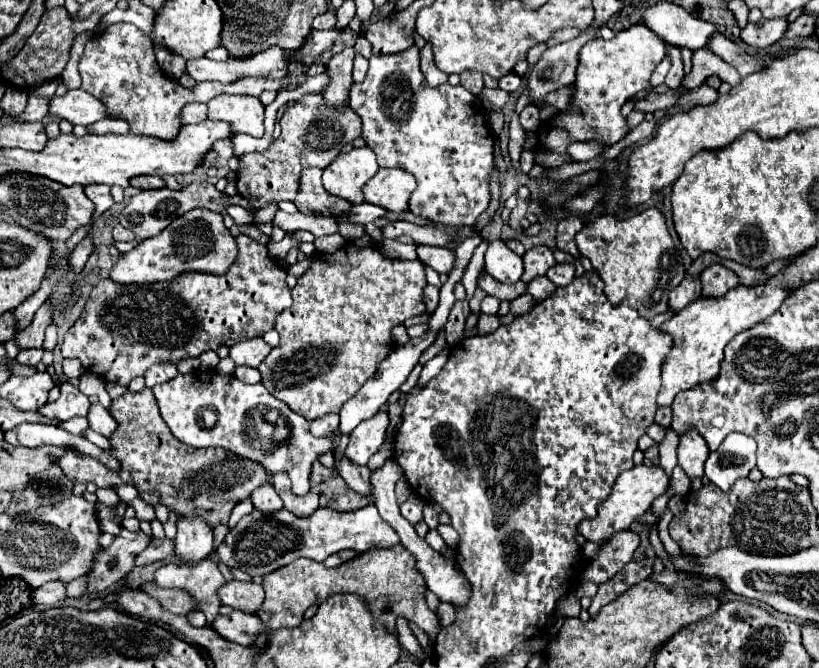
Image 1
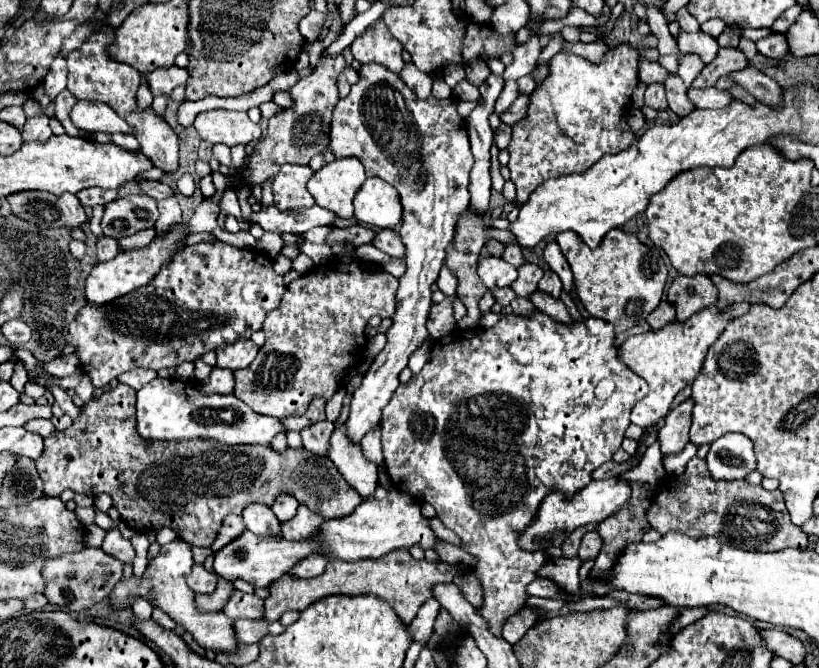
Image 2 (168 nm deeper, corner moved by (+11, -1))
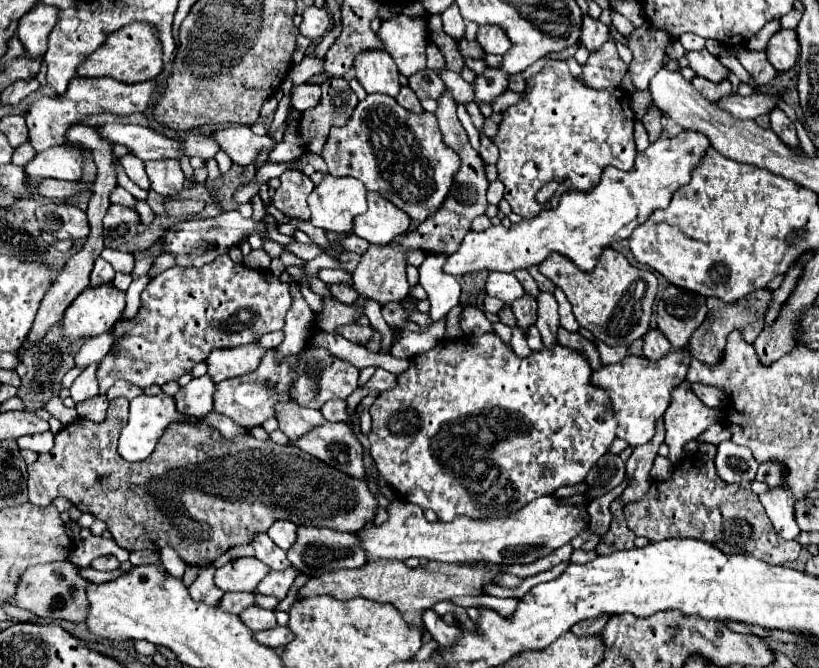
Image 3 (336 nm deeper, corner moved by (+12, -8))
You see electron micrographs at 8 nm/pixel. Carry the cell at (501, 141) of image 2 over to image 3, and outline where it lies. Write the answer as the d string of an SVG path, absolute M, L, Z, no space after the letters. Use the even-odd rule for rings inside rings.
M481 135L481 149L479 149L479 155L481 155L483 163L487 163L487 165L495 165L497 159L499 159L497 147L495 147L493 141L491 141L489 137L485 137L485 135Z

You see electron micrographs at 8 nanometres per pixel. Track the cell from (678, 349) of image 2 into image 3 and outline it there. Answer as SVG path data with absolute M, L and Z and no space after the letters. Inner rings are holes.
M671 349L667 357L649 361L645 357L625 357L615 365L605 365L593 373L595 387L603 387L611 399L615 419L619 423L617 437L629 447L649 443L655 433L655 421L665 413L671 401L671 391L685 379L691 355L687 349Z

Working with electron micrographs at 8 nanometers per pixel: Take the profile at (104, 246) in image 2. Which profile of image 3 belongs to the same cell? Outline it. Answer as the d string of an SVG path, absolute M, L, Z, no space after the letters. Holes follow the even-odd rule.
M97 259L95 261L95 267L93 267L93 271L91 271L91 287L99 287L99 285L107 285L107 283L113 283L113 279L115 279L115 271L113 271L113 267L105 261L105 259Z

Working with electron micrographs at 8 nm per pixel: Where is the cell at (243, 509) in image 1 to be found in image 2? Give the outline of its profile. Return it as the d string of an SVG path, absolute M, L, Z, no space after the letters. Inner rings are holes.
M228 514L228 516L224 518L224 524L222 524L222 528L220 528L220 532L218 532L214 544L212 544L212 550L218 552L218 550L220 550L222 546L226 546L230 540L238 538L242 532L244 532L244 522L242 522L242 518L236 516L236 514Z

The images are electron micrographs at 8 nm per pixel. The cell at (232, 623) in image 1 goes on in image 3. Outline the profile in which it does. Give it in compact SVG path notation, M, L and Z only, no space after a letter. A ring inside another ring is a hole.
M273 627L267 631L259 631L255 633L255 639L267 647L285 647L287 643L291 643L291 639L295 639L295 633L289 627Z

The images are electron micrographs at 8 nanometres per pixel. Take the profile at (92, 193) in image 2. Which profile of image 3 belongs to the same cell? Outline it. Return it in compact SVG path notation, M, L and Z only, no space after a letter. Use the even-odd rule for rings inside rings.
M117 187L113 193L111 193L111 203L117 203L117 205L123 205L123 207L131 207L135 209L135 197L125 191L123 187Z

